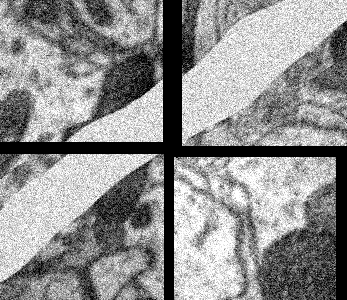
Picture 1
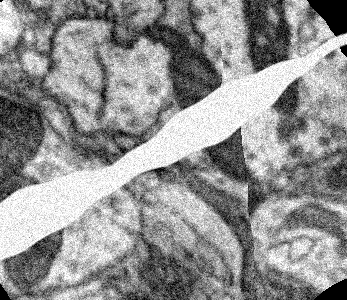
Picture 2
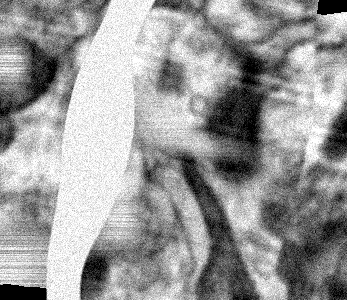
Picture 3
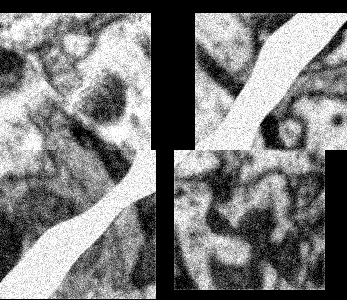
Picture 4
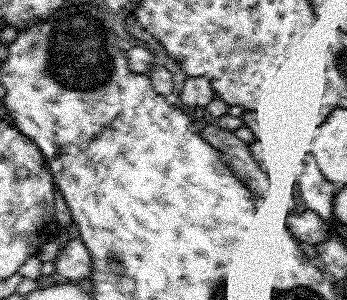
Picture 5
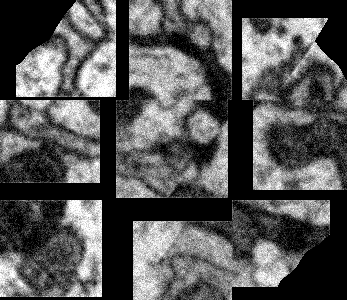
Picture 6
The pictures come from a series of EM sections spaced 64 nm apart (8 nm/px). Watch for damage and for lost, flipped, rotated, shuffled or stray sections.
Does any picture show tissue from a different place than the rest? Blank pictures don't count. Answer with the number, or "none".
5

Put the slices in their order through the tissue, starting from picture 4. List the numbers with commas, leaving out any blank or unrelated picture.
4, 6, 3, 2, 1

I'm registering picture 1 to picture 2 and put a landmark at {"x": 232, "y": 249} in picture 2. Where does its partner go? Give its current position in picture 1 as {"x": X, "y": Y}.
{"x": 205, "y": 9}

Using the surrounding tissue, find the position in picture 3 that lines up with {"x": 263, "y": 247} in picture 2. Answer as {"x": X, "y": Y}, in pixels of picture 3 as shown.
{"x": 242, "y": 234}

